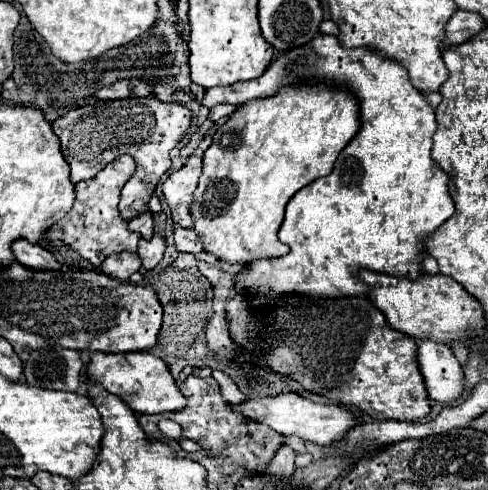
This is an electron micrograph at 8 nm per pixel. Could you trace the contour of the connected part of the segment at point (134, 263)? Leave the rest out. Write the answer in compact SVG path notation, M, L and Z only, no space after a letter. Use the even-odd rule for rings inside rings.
M114 253L110 257L104 259L104 263L100 265L100 271L104 271L106 275L120 279L120 281L128 281L132 273L136 273L140 269L140 257L136 253Z

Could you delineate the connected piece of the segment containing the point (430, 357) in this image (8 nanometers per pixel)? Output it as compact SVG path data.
M420 339L416 359L426 383L426 391L434 401L446 403L460 397L464 375L448 345L432 339Z

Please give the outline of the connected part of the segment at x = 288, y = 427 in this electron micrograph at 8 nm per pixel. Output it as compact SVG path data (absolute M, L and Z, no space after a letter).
M278 393L272 397L248 397L240 403L240 413L256 423L262 423L270 429L274 429L280 435L296 435L302 441L310 441L314 445L330 445L336 441L336 437L342 437L346 429L352 429L356 425L354 415L338 405L324 405L324 403L312 403L296 393Z

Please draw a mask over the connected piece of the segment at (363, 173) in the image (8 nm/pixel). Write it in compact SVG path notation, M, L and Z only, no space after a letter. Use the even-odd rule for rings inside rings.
M320 33L302 47L294 47L282 53L276 51L272 63L258 79L206 89L202 105L214 107L218 103L232 103L240 107L252 99L270 97L282 87L316 83L346 87L346 91L356 97L360 109L360 131L340 151L330 175L302 187L288 201L286 217L280 227L280 239L290 247L290 253L280 259L252 261L248 271L238 275L236 285L248 289L250 295L254 295L254 307L276 305L282 293L306 293L314 297L362 295L368 291L368 287L358 281L360 267L390 275L418 277L422 273L420 255L424 249L424 237L438 229L454 213L454 201L448 193L448 175L430 155L432 133L436 129L434 109L428 105L426 97L410 85L406 69L398 61L384 57L380 51L368 47L346 49L338 37Z

